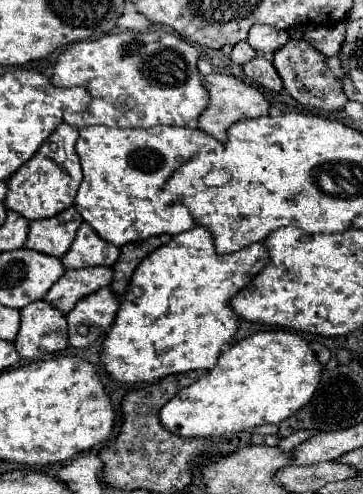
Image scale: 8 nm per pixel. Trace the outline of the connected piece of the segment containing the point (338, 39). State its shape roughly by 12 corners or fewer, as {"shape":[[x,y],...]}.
{"shape":[[346,22],[310,26],[304,38],[324,56],[336,56]]}

